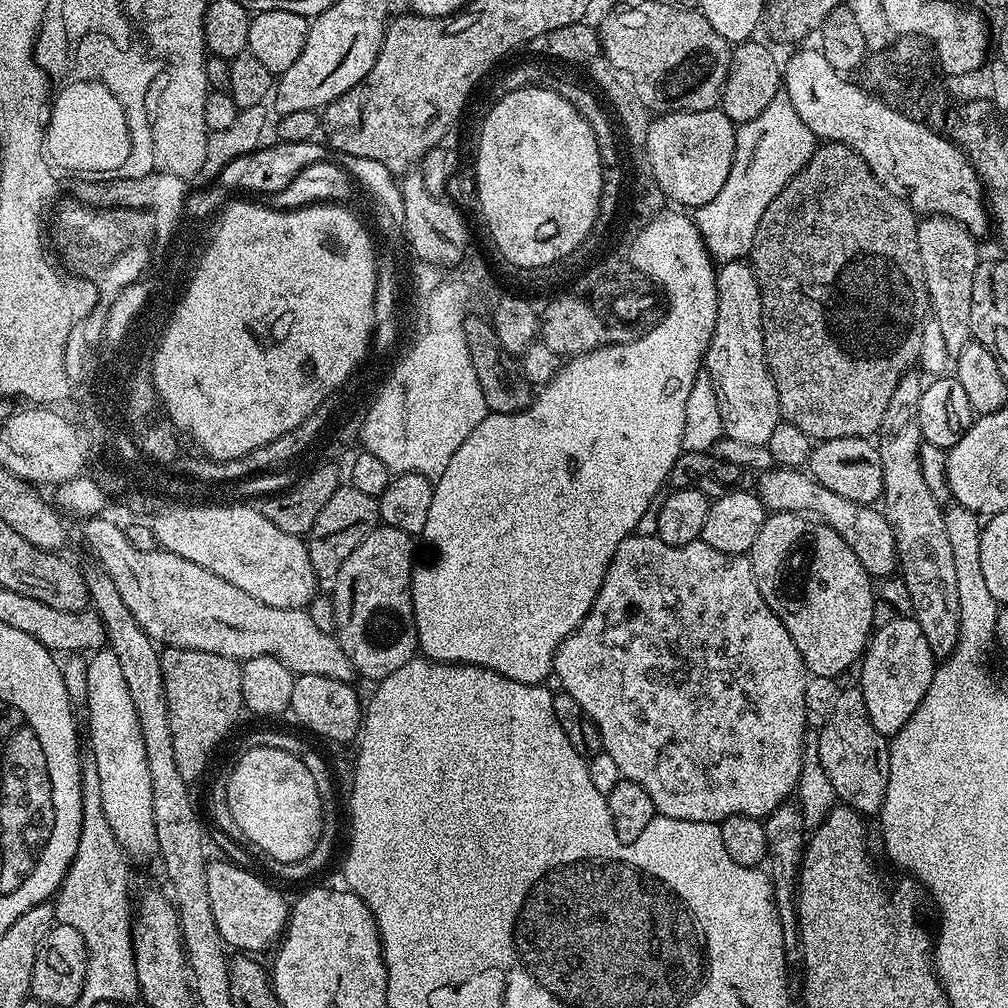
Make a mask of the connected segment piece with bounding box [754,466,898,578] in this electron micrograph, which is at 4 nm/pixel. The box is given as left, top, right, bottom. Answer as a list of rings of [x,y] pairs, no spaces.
[[[772,467],[768,471],[761,471],[755,478],[754,491],[760,497],[765,509],[774,512],[803,512],[814,514],[815,519],[822,520],[858,554],[862,566],[873,578],[888,576],[898,568],[895,535],[879,507],[850,502],[850,498],[842,498],[842,494],[834,494],[834,490],[826,490],[807,471],[795,468]]]

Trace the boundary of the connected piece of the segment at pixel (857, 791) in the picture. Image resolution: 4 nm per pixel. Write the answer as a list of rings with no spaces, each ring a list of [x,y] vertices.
[[[859,687],[839,689],[830,716],[818,729],[819,757],[836,791],[837,801],[853,808],[861,817],[875,817],[884,804],[886,786],[890,782],[890,740],[874,730],[874,722],[870,722],[870,714],[866,714],[866,698],[862,698]]]

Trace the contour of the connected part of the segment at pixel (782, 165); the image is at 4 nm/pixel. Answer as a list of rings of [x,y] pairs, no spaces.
[[[784,94],[776,96],[774,102],[770,102],[762,114],[758,114],[758,118],[737,127],[733,165],[730,166],[725,185],[710,202],[694,212],[696,229],[700,231],[706,250],[717,265],[729,264],[731,260],[744,260],[751,253],[756,227],[758,222],[762,222],[762,214],[766,214],[766,206],[770,206],[777,194],[809,164],[817,147],[818,137],[810,130],[810,126],[802,122],[798,110],[794,110]]]

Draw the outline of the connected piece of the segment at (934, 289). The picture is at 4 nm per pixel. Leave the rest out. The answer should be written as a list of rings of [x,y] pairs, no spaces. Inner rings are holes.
[[[925,215],[916,225],[918,250],[922,254],[922,274],[926,304],[932,307],[931,315],[942,329],[949,357],[955,358],[972,340],[970,326],[970,294],[974,291],[976,267],[982,256],[976,253],[977,237],[949,216]]]

